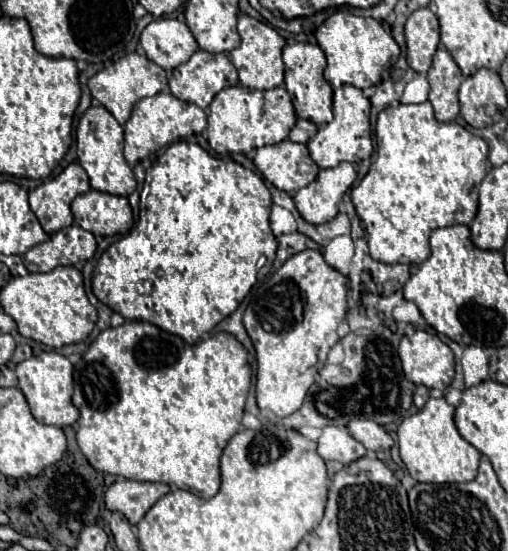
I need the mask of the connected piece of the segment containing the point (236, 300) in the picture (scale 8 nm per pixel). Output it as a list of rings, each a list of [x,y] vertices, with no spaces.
[[[177,142],[171,144],[159,158],[157,162],[145,172],[145,190],[141,192],[141,204],[139,204],[139,222],[135,228],[123,236],[119,242],[111,244],[99,258],[95,272],[93,272],[93,294],[97,296],[99,302],[109,306],[113,312],[119,312],[125,320],[143,320],[149,324],[159,326],[161,330],[169,334],[181,336],[187,344],[195,344],[205,332],[211,332],[223,318],[227,318],[231,312],[237,310],[241,300],[247,296],[247,292],[253,288],[261,277],[265,277],[270,272],[273,260],[275,260],[275,250],[277,250],[277,238],[273,236],[269,228],[269,212],[271,212],[271,194],[263,182],[261,176],[255,172],[243,168],[241,164],[229,160],[223,162],[221,158],[211,156],[207,150],[203,150],[199,144],[189,144],[189,142]]]

